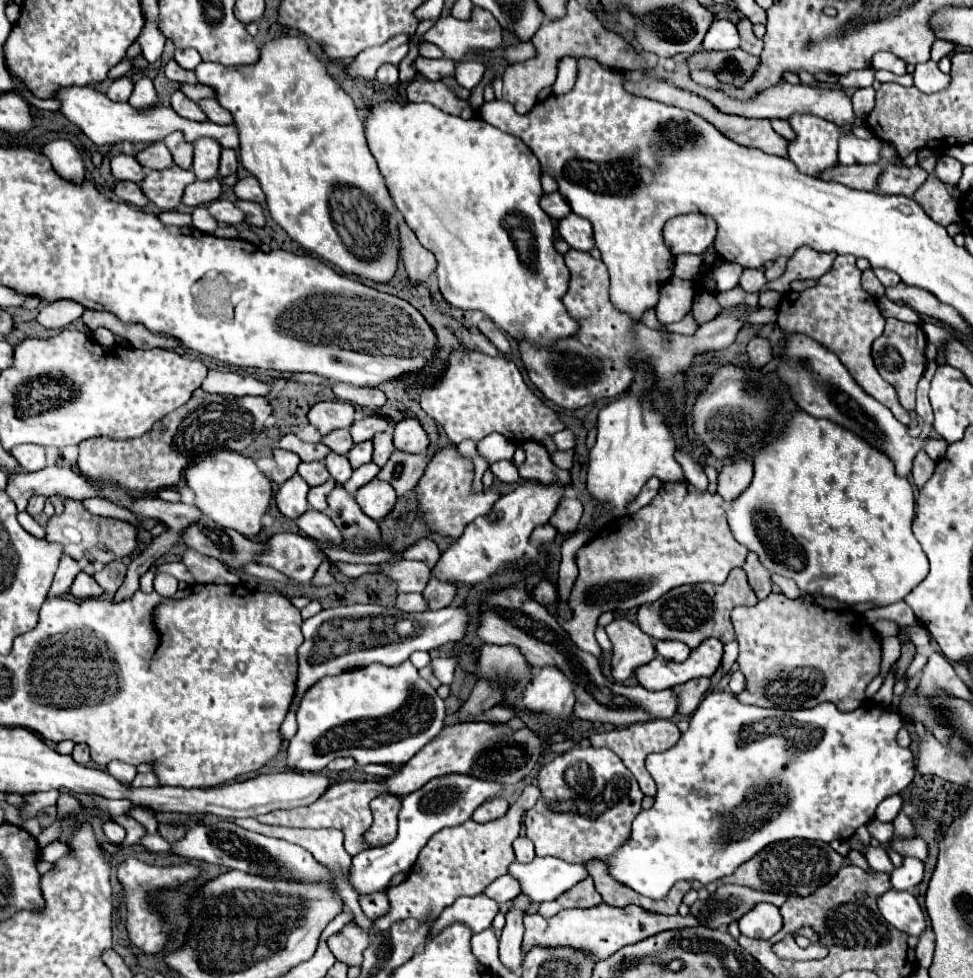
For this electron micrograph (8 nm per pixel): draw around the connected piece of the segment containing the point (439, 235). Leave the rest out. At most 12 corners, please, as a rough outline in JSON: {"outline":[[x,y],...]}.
{"outline":[[369,103],[367,143],[439,289],[511,339],[573,337],[515,135]]}

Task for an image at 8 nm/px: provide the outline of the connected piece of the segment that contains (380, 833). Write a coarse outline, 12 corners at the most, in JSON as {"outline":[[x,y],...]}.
{"outline":[[395,795],[371,801],[373,825],[363,835],[369,847],[397,837],[401,803]]}

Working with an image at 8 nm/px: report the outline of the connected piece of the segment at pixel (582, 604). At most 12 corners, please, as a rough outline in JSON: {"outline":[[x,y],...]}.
{"outline":[[663,483],[577,551],[561,627],[725,583],[747,549],[719,495]]}

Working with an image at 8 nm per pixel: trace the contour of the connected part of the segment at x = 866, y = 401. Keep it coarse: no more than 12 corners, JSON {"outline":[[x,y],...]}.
{"outline":[[805,335],[779,363],[793,399],[835,421],[911,475],[921,449],[936,462],[935,437],[911,437],[867,395],[835,353]]}

